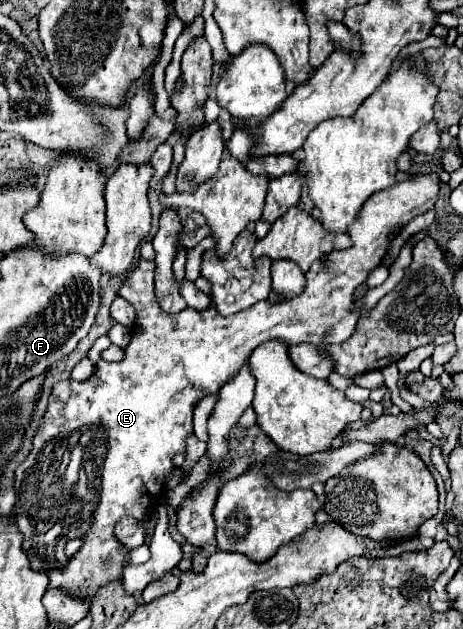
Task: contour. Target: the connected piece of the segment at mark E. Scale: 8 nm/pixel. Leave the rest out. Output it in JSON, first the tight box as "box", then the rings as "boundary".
{"box":[16,171,440,599],"boundary":[[[434,171],[416,173],[408,181],[378,191],[364,203],[356,223],[352,223],[352,233],[356,233],[354,245],[344,251],[332,251],[324,263],[312,263],[306,273],[308,285],[302,295],[280,303],[260,301],[230,317],[222,317],[216,307],[212,307],[212,301],[204,311],[186,309],[178,315],[164,313],[155,295],[155,262],[140,259],[136,263],[118,291],[118,295],[136,309],[132,341],[124,349],[124,359],[118,363],[98,361],[94,373],[86,381],[68,379],[52,387],[46,413],[32,439],[32,451],[16,469],[16,525],[24,535],[24,551],[32,567],[48,575],[52,589],[58,587],[76,597],[92,599],[100,587],[120,577],[120,567],[128,553],[116,541],[114,525],[122,517],[142,519],[146,509],[160,505],[162,495],[166,493],[166,489],[162,489],[164,477],[174,467],[172,457],[186,451],[186,437],[192,433],[194,403],[220,391],[220,387],[242,369],[254,347],[264,341],[282,339],[288,345],[334,345],[352,337],[358,323],[352,301],[354,289],[382,263],[390,245],[390,235],[402,231],[410,219],[430,211],[438,201],[438,193],[440,177]]]}

